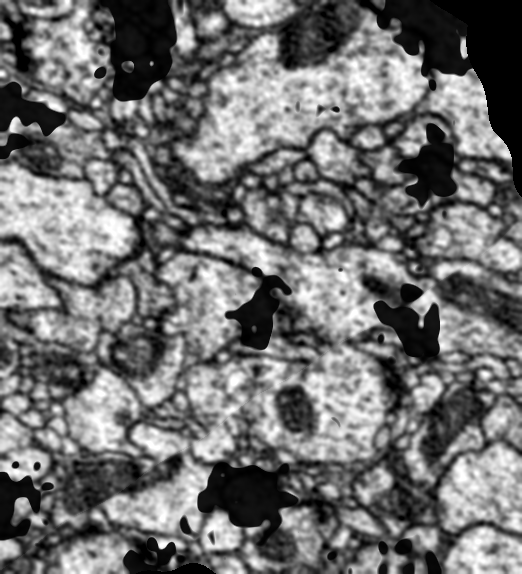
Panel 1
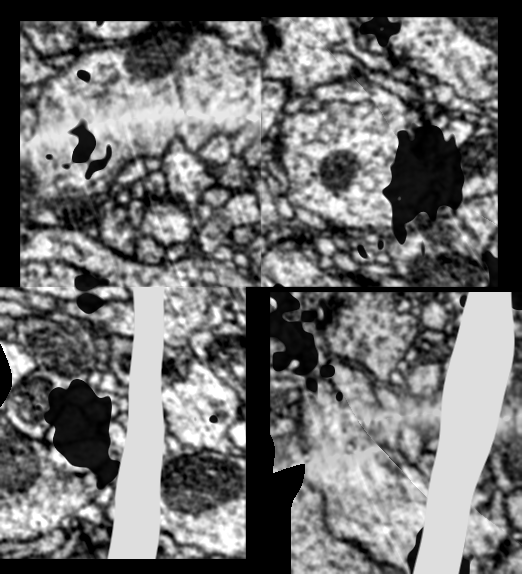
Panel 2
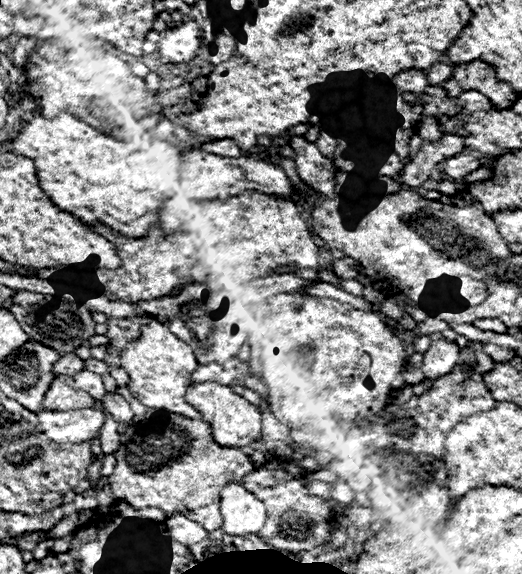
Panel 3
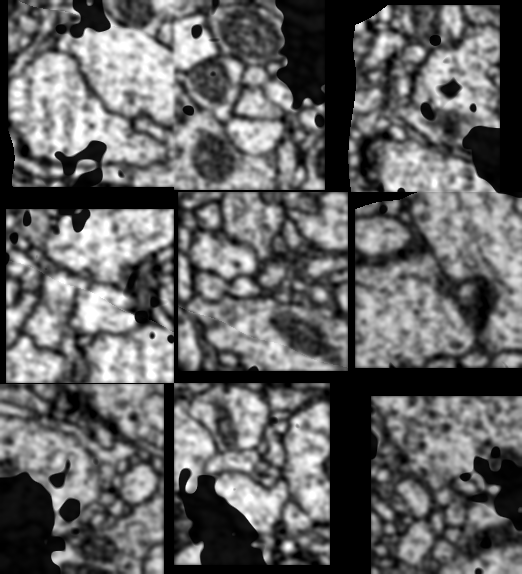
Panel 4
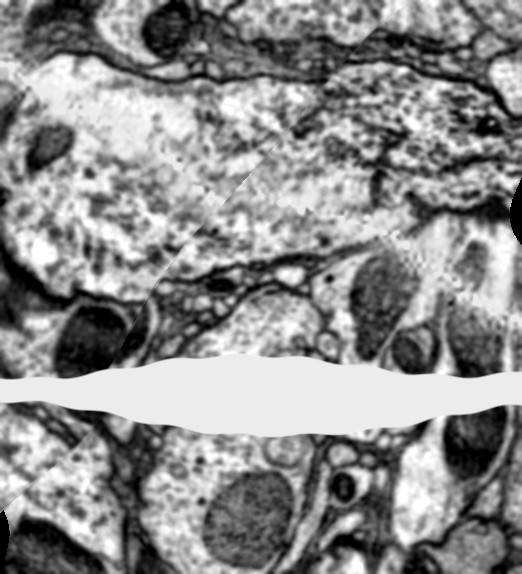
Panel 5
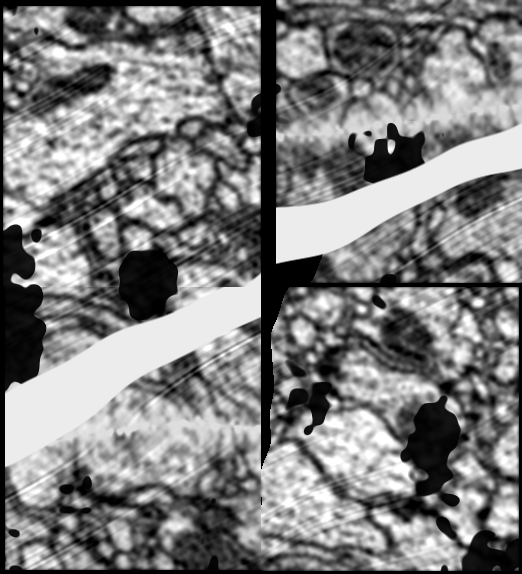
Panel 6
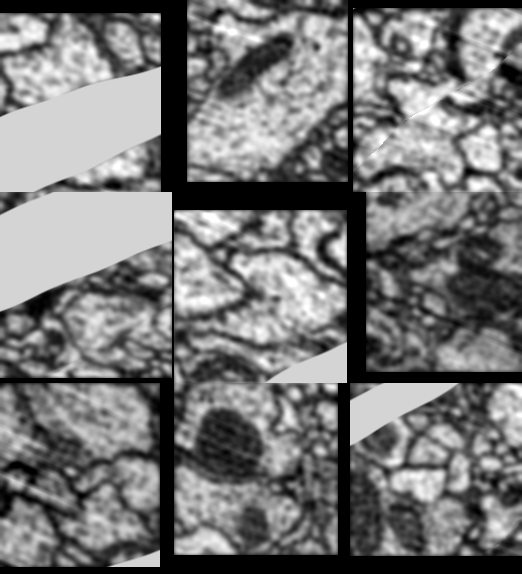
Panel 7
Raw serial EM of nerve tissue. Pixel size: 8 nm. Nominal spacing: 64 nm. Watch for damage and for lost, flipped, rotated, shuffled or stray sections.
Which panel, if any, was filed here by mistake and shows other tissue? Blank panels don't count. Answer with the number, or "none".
5

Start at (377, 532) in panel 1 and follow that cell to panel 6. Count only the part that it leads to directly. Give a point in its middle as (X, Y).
(161, 561)

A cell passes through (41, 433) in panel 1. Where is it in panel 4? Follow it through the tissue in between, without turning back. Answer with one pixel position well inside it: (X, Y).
(310, 120)

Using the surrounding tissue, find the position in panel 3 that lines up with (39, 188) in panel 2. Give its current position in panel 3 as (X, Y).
(223, 121)

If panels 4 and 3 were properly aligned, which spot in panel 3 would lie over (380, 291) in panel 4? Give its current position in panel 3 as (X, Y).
(344, 5)

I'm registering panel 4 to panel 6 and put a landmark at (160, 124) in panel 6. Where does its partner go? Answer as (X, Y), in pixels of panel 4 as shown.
(403, 360)

